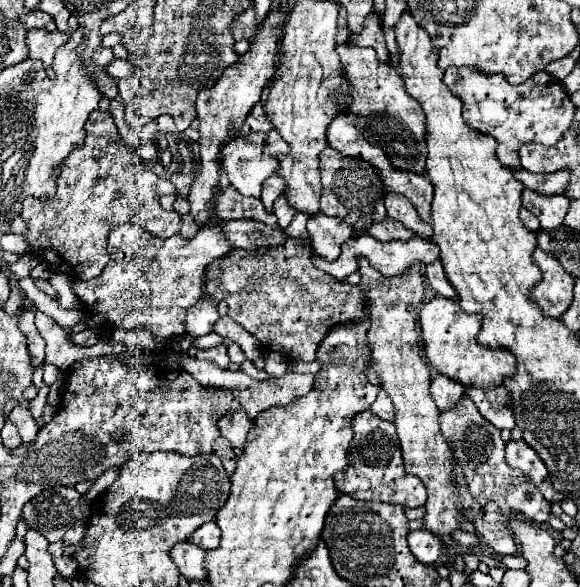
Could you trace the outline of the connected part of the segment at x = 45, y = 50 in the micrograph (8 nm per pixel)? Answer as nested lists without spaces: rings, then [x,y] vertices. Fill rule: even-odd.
[[[31,29],[27,31],[27,47],[31,59],[41,59],[49,78],[55,78],[52,63],[55,51],[67,41],[67,33],[61,31],[43,31],[43,29]]]

